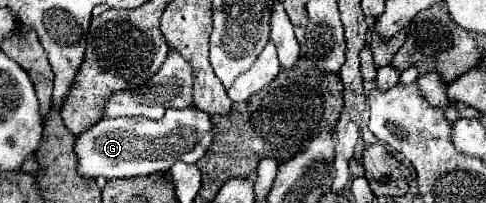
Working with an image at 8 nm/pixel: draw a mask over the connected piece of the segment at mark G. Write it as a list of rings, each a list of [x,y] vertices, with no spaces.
[[[169,108],[164,118],[158,122],[144,116],[104,118],[76,138],[74,148],[78,156],[78,172],[86,178],[104,176],[108,180],[114,180],[170,170],[170,166],[178,160],[194,164],[206,154],[212,136],[210,116],[206,112],[200,112],[198,108]]]

